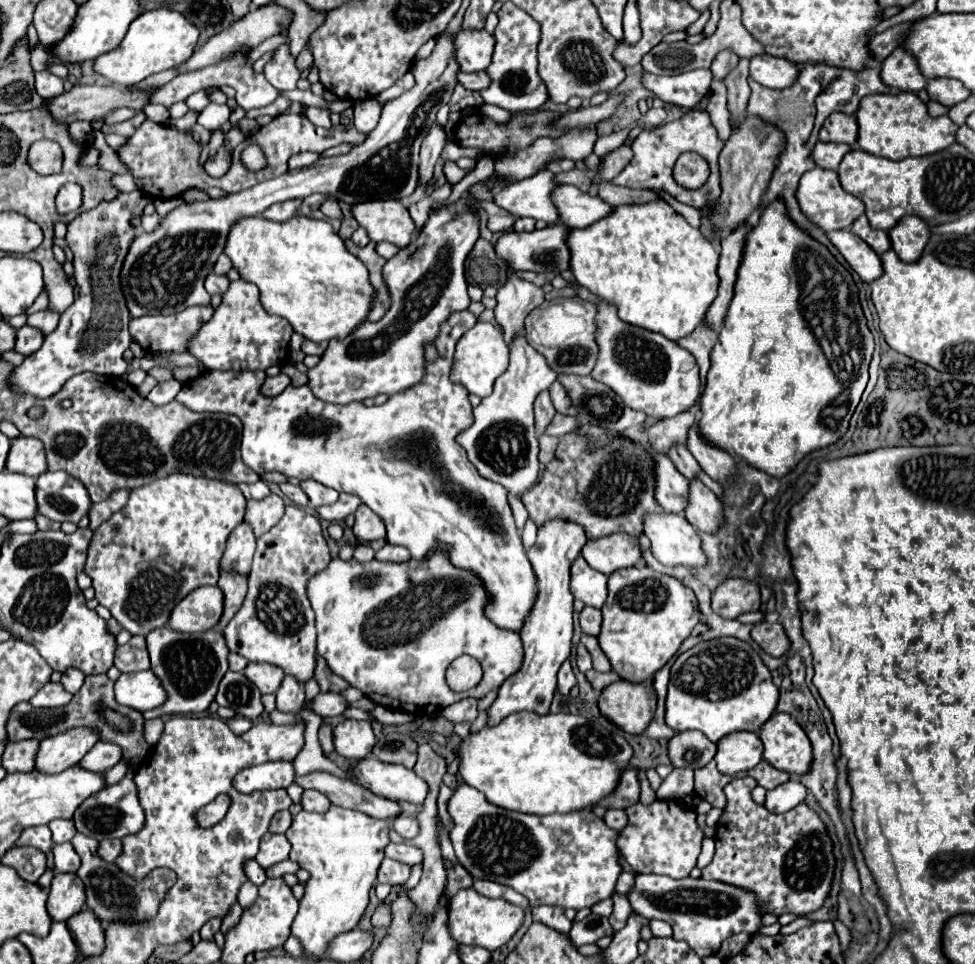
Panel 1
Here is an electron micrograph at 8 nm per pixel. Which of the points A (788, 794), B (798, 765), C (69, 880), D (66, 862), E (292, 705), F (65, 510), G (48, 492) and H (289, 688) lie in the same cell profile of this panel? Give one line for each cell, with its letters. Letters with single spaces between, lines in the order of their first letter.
A
B
C
D
E H
F G

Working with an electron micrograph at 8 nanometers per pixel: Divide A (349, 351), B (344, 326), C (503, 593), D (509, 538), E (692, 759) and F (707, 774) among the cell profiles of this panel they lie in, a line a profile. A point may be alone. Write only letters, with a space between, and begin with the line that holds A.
A
B
C D
E
F

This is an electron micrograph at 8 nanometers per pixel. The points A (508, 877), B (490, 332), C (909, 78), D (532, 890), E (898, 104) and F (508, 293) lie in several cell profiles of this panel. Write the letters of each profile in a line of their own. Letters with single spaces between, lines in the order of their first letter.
A D
B
C
E
F

